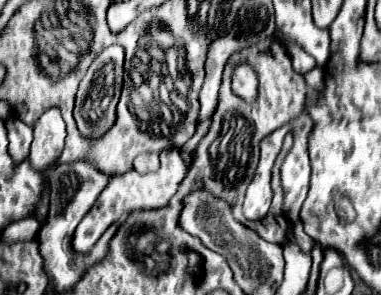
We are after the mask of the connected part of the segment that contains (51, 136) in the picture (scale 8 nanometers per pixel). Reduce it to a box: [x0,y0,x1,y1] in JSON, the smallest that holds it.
[30,107,66,167]

